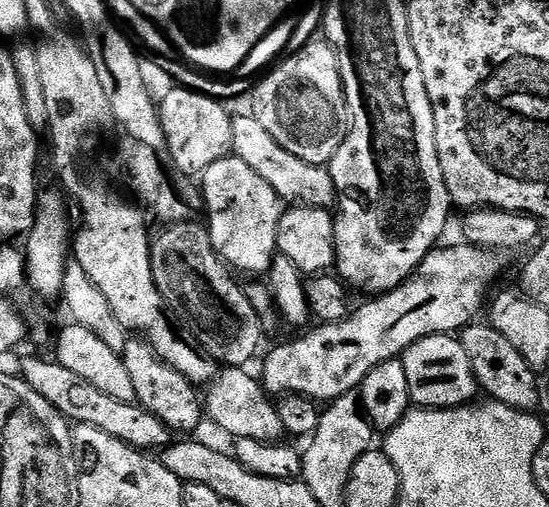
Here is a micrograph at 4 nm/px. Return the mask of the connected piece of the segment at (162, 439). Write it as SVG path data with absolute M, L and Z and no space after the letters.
M26 357L22 361L20 376L28 383L28 387L32 387L32 391L36 391L36 395L48 399L48 403L52 403L52 407L56 407L56 411L60 411L71 423L100 427L104 435L112 435L112 439L120 439L133 449L161 451L171 444L171 429L160 423L160 419L152 415L152 411L137 403L120 403L120 399L104 395L104 391L99 391L92 387L92 383L80 379L80 375L68 371L68 367L64 367L56 359L45 361L42 357Z

